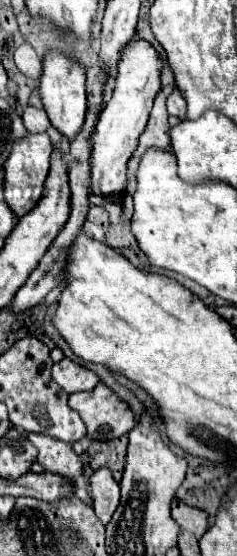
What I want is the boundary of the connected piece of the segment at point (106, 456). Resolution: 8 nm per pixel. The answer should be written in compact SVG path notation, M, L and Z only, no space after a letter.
M127 436L117 438L115 442L91 442L85 452L85 458L91 470L109 468L113 478L121 482L125 452L127 452Z

